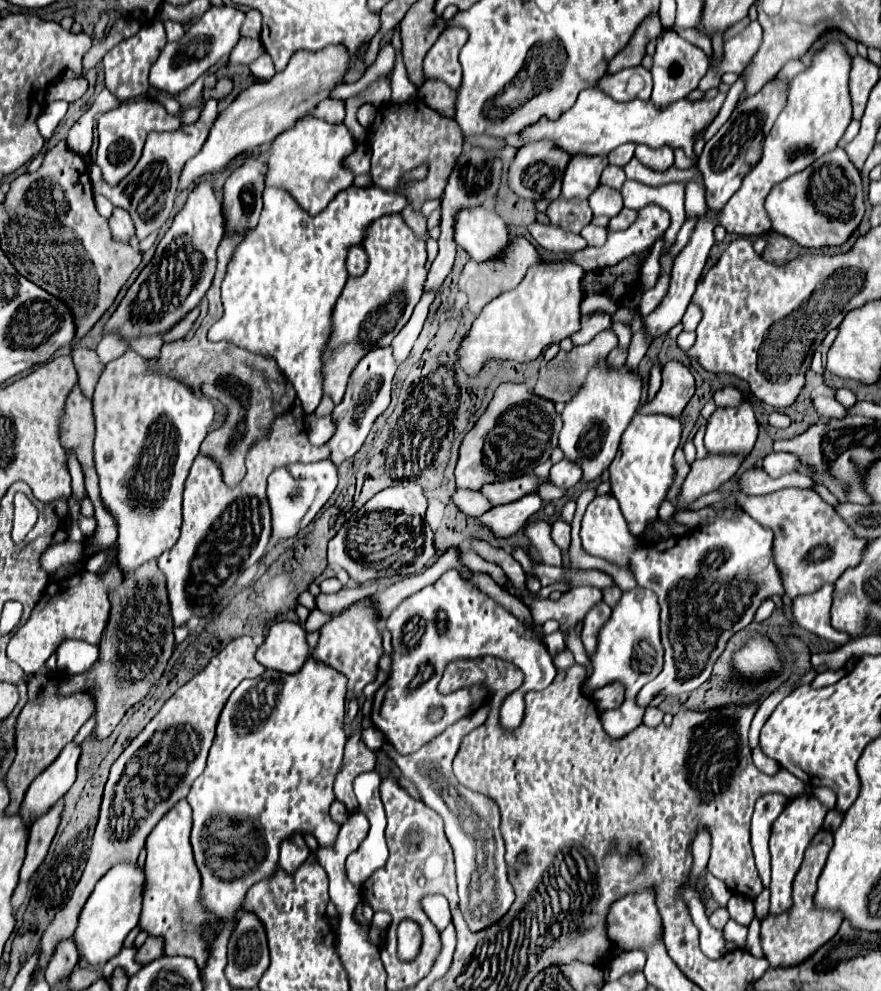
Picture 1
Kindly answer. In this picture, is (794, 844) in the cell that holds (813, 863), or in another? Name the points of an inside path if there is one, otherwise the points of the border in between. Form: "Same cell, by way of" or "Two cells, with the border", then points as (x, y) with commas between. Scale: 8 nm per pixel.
Two cells, with the border (770, 912), (772, 914), (784, 913), (791, 907), (792, 884), (803, 862), (804, 852), (807, 850), (811, 839), (822, 828)

